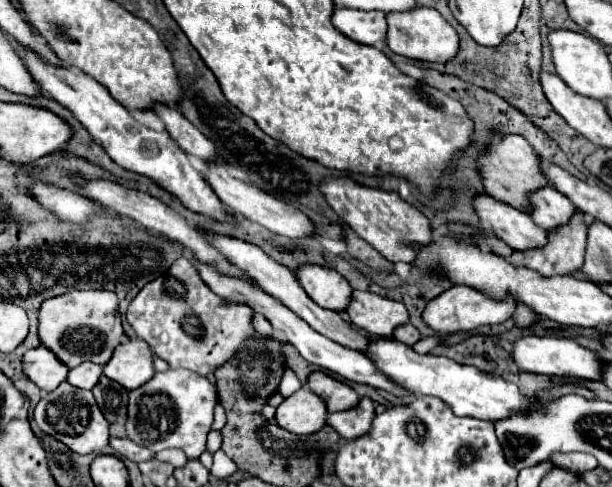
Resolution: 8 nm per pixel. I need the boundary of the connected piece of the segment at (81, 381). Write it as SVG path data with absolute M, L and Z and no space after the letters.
M82 362L80 366L76 366L74 370L70 370L68 374L68 382L78 386L78 388L86 388L92 390L98 380L102 376L102 366L100 364L90 364L90 362Z

